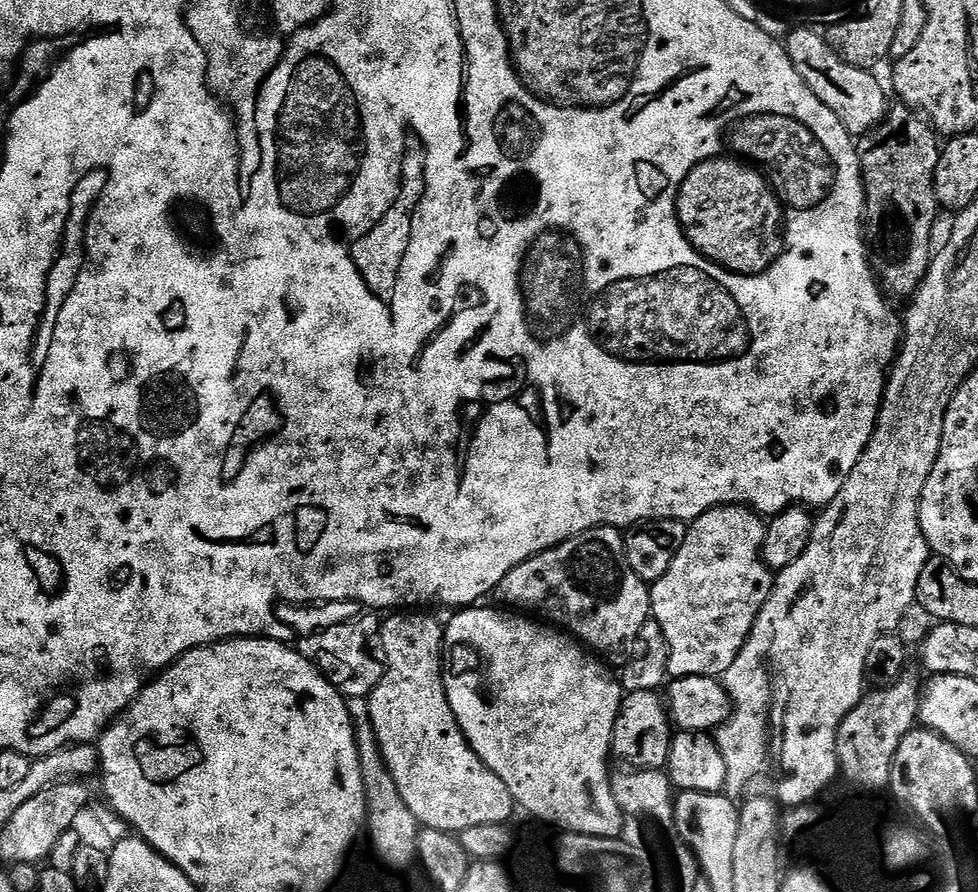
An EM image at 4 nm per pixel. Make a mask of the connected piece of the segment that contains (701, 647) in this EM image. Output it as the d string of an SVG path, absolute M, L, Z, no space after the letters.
M727 504L721 508L712 508L697 520L688 524L686 542L682 542L682 550L674 554L674 562L670 562L670 570L662 574L651 585L652 614L651 619L662 626L662 634L666 634L668 643L668 675L672 678L682 676L715 676L723 677L730 666L734 666L734 658L748 641L750 630L772 593L774 583L773 569L764 563L762 549L764 546L765 517L751 508L743 508L741 504Z

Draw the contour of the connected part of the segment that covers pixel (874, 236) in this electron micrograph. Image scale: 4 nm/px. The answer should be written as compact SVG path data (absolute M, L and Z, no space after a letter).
M896 102L876 127L855 141L860 159L860 176L864 179L864 219L862 231L866 237L872 271L876 273L881 289L889 297L915 296L932 264L932 227L936 224L938 205L934 194L934 170L938 166L941 141L938 133L919 112Z

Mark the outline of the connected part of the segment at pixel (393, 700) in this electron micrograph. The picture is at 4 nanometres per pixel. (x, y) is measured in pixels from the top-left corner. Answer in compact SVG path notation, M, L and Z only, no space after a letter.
M400 610L389 615L392 617L383 621L378 636L378 644L384 647L384 676L371 696L367 697L367 702L380 753L394 778L394 786L398 786L402 802L416 819L417 825L445 834L459 834L474 826L507 825L514 809L512 795L510 790L506 790L506 782L502 782L502 778L498 778L498 774L494 774L494 770L490 770L482 758L474 754L454 718L454 710L450 710L444 689L445 625L424 612L427 611Z

